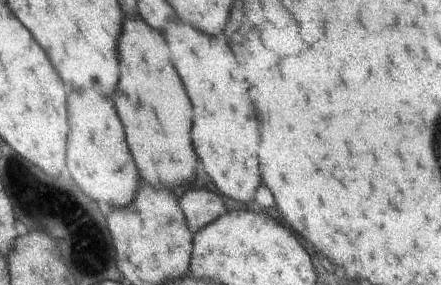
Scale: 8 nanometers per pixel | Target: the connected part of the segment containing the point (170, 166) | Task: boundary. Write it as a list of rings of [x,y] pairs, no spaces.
[[[126,16],[126,34],[122,34],[122,90],[118,90],[118,98],[114,98],[114,106],[118,106],[118,114],[122,114],[122,122],[126,122],[126,138],[130,138],[130,150],[134,150],[134,162],[138,162],[138,170],[142,170],[142,179],[158,188],[178,186],[194,178],[196,154],[190,138],[192,104],[170,62],[164,38],[140,16]]]

